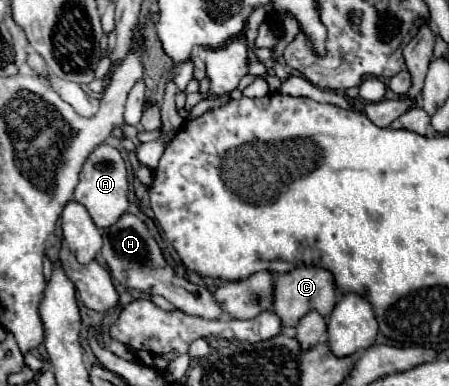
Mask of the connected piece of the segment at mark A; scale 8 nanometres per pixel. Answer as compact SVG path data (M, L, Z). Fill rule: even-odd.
M98 144L80 170L74 198L84 204L98 228L112 226L128 210L128 172L120 152L110 144Z

